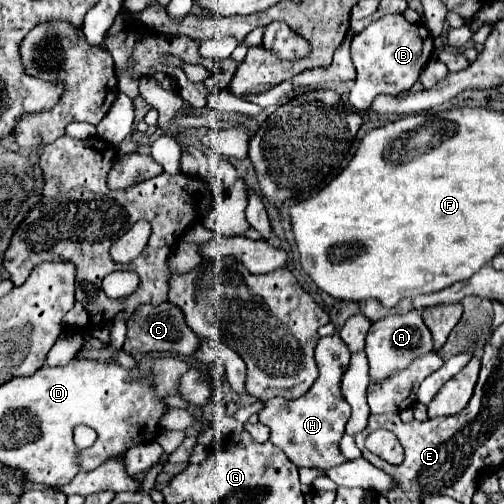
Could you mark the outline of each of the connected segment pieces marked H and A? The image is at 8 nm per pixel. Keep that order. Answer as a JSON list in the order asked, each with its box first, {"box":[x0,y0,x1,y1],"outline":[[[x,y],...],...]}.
[{"box":[259,334,351,468],"outline":[[[339,334],[321,338],[315,346],[315,364],[319,368],[319,376],[309,388],[309,392],[297,400],[267,400],[259,410],[259,422],[271,428],[271,442],[281,448],[287,458],[299,468],[331,468],[345,462],[339,452],[339,440],[345,434],[345,424],[351,416],[351,406],[343,400],[339,382],[349,364],[349,358],[351,352],[345,348]]]},{"box":[365,310,433,380],"outline":[[[411,310],[407,314],[387,316],[383,320],[373,322],[371,328],[369,328],[365,354],[369,358],[369,368],[371,368],[369,376],[371,376],[371,380],[383,380],[383,378],[391,376],[393,372],[403,370],[407,364],[411,364],[419,356],[425,356],[427,352],[433,352],[431,332],[425,326],[421,314],[415,312],[415,310]]]}]

